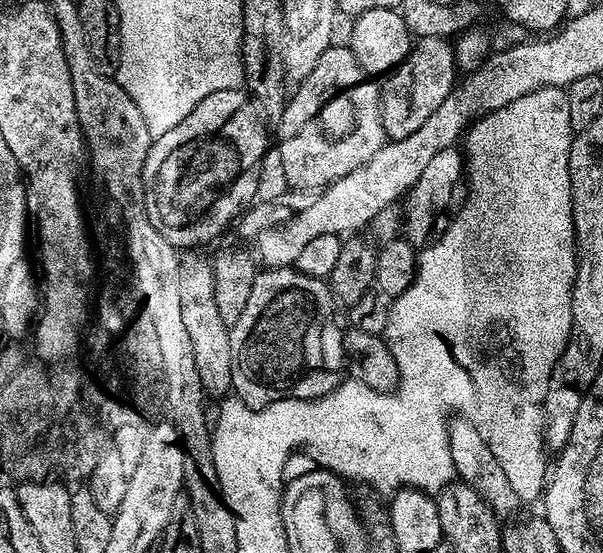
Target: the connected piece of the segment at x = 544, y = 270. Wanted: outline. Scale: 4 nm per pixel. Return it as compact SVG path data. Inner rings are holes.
M539 88L506 106L502 110L492 112L489 116L481 116L468 129L462 140L462 148L466 153L466 183L468 182L468 201L464 209L452 220L452 225L445 230L440 240L429 248L420 248L416 262L416 277L411 287L401 296L392 300L390 322L386 326L383 337L388 341L390 354L394 354L394 362L398 362L400 386L395 392L379 392L370 390L362 382L348 378L337 388L323 395L318 400L303 398L285 398L274 402L270 407L270 440L278 440L286 434L310 434L322 438L322 450L311 450L320 455L324 464L332 464L332 468L340 468L340 472L348 472L349 482L363 485L368 480L372 484L380 484L386 494L395 494L401 488L417 488L419 492L439 494L453 483L456 467L450 456L448 445L448 425L450 415L456 412L459 419L468 420L486 438L486 446L494 450L494 458L502 462L502 470L506 472L550 472L550 460L544 457L544 399L552 371L568 345L572 333L572 287L576 281L576 231L572 221L572 191L570 190L570 174L568 173L568 148L572 144L572 119L568 94L563 88Z

